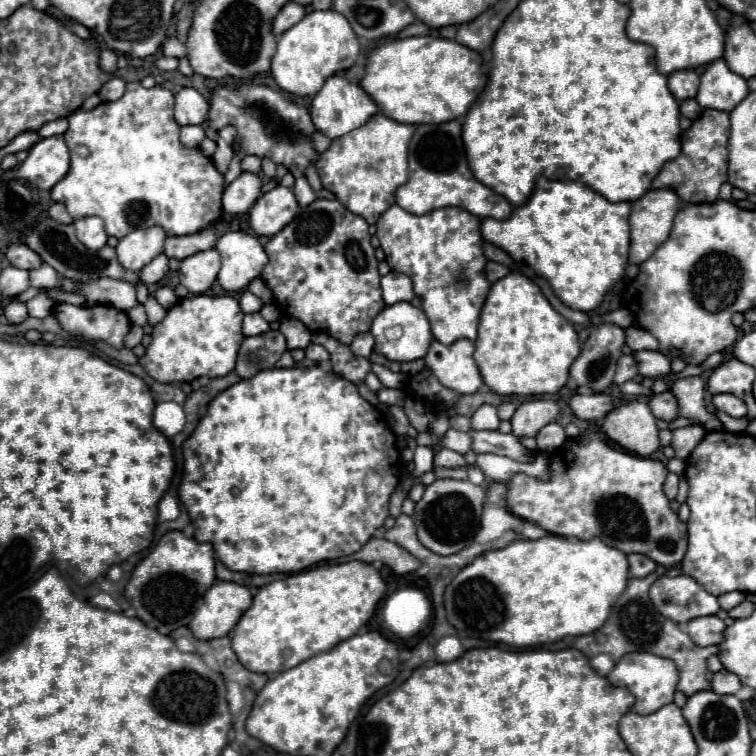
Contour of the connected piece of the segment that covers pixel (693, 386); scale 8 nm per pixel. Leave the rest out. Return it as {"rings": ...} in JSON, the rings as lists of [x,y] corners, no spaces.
{"rings":[[[694,376],[694,378],[676,380],[672,384],[672,394],[678,400],[680,416],[692,420],[694,424],[704,426],[708,432],[710,432],[710,428],[724,430],[724,424],[716,418],[716,414],[712,416],[704,406],[704,382],[702,382],[702,378]]]}

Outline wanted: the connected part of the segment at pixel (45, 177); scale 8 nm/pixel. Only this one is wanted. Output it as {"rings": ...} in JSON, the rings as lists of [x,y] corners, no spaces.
{"rings":[[[62,136],[42,138],[30,150],[18,168],[18,178],[40,190],[50,190],[70,168],[70,154]]]}

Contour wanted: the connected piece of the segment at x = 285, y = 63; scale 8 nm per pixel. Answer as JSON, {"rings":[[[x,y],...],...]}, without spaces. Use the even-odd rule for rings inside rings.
{"rings":[[[312,10],[296,26],[278,36],[278,46],[272,56],[274,82],[296,96],[316,96],[326,78],[348,70],[360,58],[360,42],[348,20],[334,10]]]}

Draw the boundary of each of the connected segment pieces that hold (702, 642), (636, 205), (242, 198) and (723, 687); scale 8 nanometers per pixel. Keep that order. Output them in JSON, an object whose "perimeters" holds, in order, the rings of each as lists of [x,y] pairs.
{"perimeters":[[[[700,616],[688,622],[686,628],[688,628],[688,636],[698,646],[710,646],[710,644],[720,644],[726,624],[718,616]]],[[[648,190],[642,198],[632,202],[632,212],[630,212],[630,264],[642,264],[646,262],[652,252],[668,238],[672,220],[682,206],[680,198],[672,190]]],[[[242,172],[234,182],[230,182],[224,190],[222,206],[230,216],[242,216],[250,210],[250,206],[260,196],[260,176]]],[[[720,670],[714,674],[712,678],[712,690],[716,694],[736,694],[740,690],[740,680],[736,674],[728,672],[728,670]]]]}

